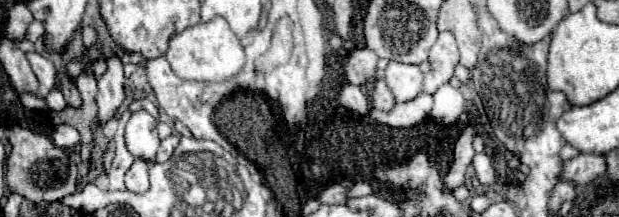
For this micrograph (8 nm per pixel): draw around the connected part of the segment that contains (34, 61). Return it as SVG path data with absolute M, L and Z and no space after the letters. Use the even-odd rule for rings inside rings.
M26 53L26 57L28 57L30 67L32 67L32 71L36 73L38 83L40 83L36 97L38 97L38 99L46 99L48 93L50 93L50 89L54 87L56 69L54 69L52 61L50 61L48 57L42 57L40 53Z

